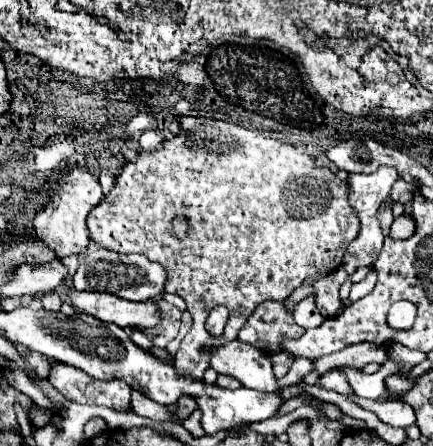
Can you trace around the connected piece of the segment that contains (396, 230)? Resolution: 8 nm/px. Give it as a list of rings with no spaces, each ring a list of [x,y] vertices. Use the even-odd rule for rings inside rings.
[[[400,215],[395,218],[391,228],[389,235],[393,239],[407,239],[411,237],[415,232],[415,223],[411,218],[407,218],[406,216]]]

